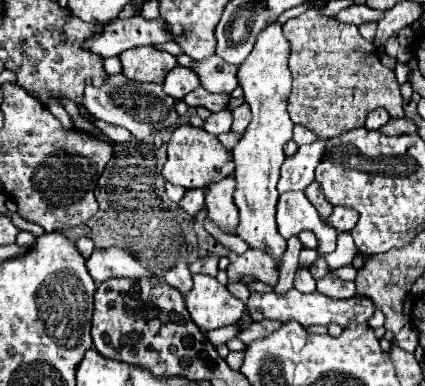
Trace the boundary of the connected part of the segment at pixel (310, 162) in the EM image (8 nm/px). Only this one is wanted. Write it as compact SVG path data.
M319 137L311 145L303 145L295 155L287 157L281 165L281 177L277 183L279 193L285 191L303 191L315 177L315 169L319 161L323 161L323 153L327 147L327 139Z

